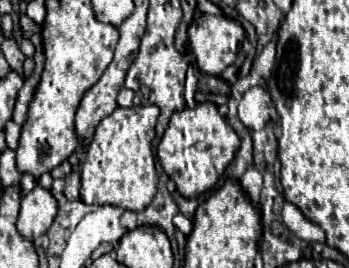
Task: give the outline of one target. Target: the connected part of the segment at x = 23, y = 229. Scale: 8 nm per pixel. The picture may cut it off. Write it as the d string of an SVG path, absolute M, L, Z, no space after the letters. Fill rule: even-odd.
M34 187L24 199L20 207L20 217L16 221L18 233L28 241L38 241L48 227L52 225L58 211L58 203L50 191L42 187Z

